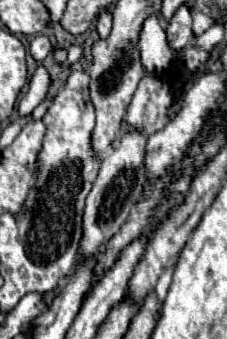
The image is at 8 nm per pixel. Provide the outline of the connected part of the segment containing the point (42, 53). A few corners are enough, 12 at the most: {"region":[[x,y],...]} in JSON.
{"region":[[47,35],[31,41],[29,51],[37,61],[53,51]]}

